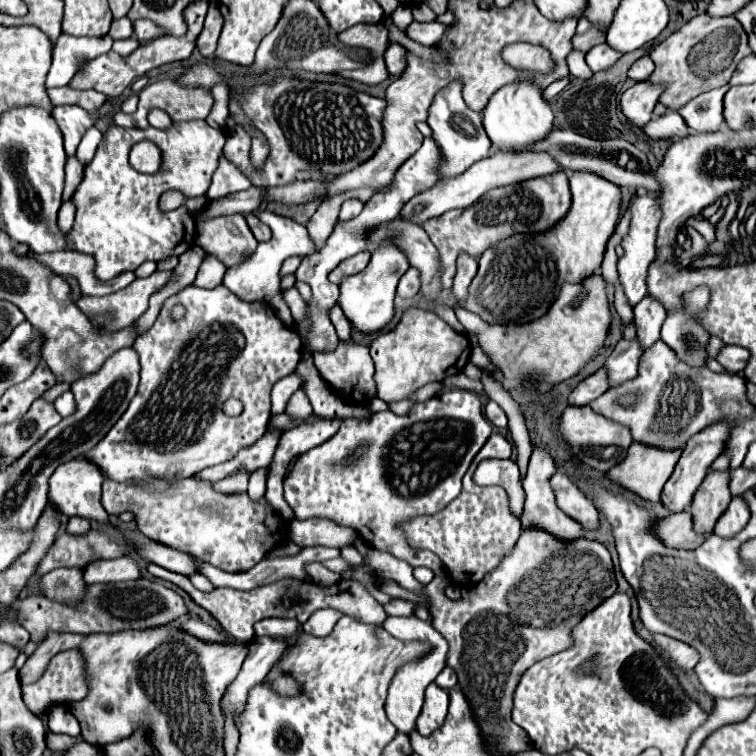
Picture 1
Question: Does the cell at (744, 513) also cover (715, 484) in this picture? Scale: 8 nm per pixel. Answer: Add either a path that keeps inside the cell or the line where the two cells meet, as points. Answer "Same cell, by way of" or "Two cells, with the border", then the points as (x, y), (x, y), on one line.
Two cells, with the border (713, 531), (718, 518), (728, 508), (733, 495)

